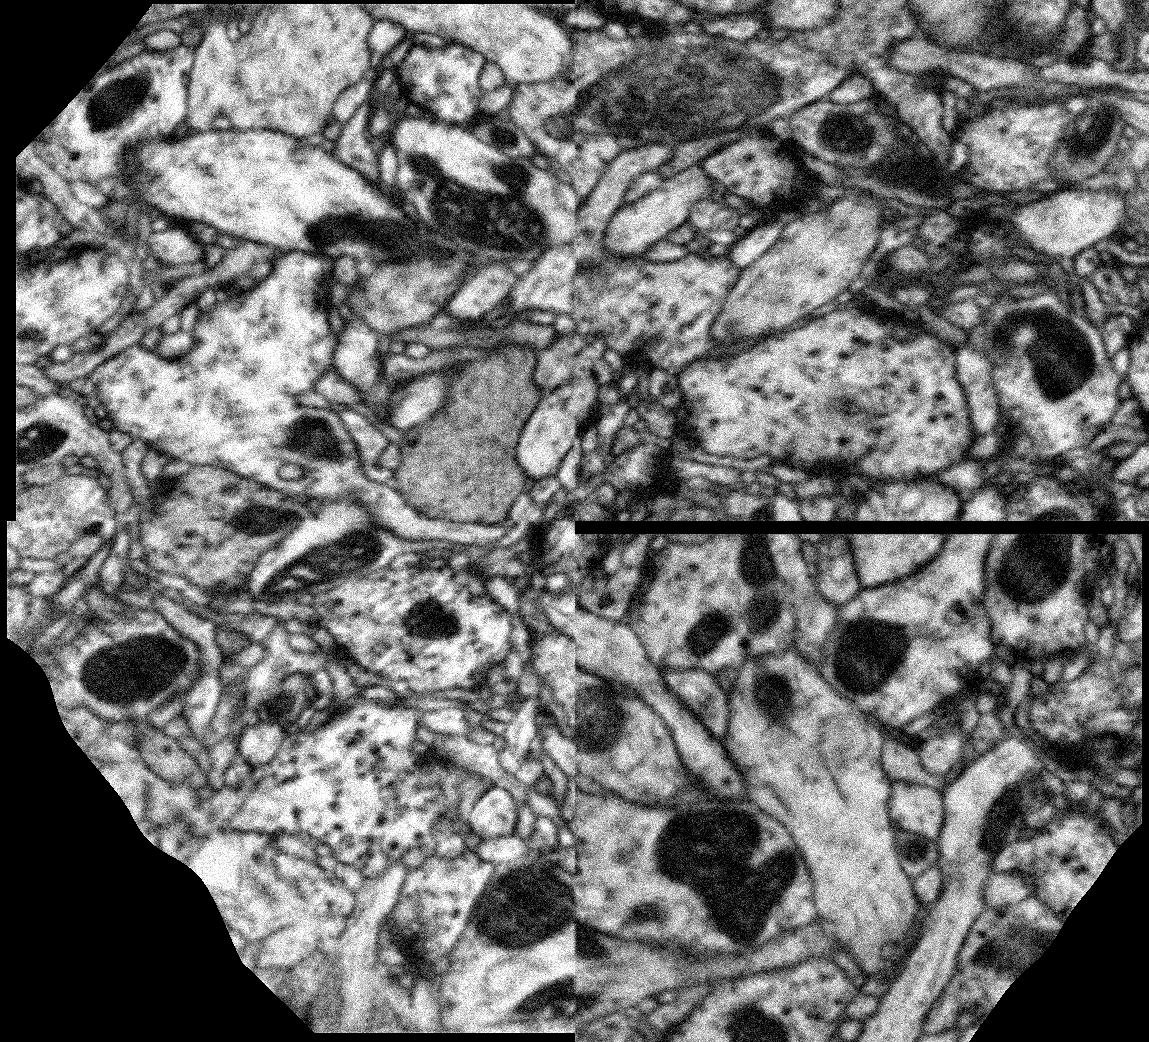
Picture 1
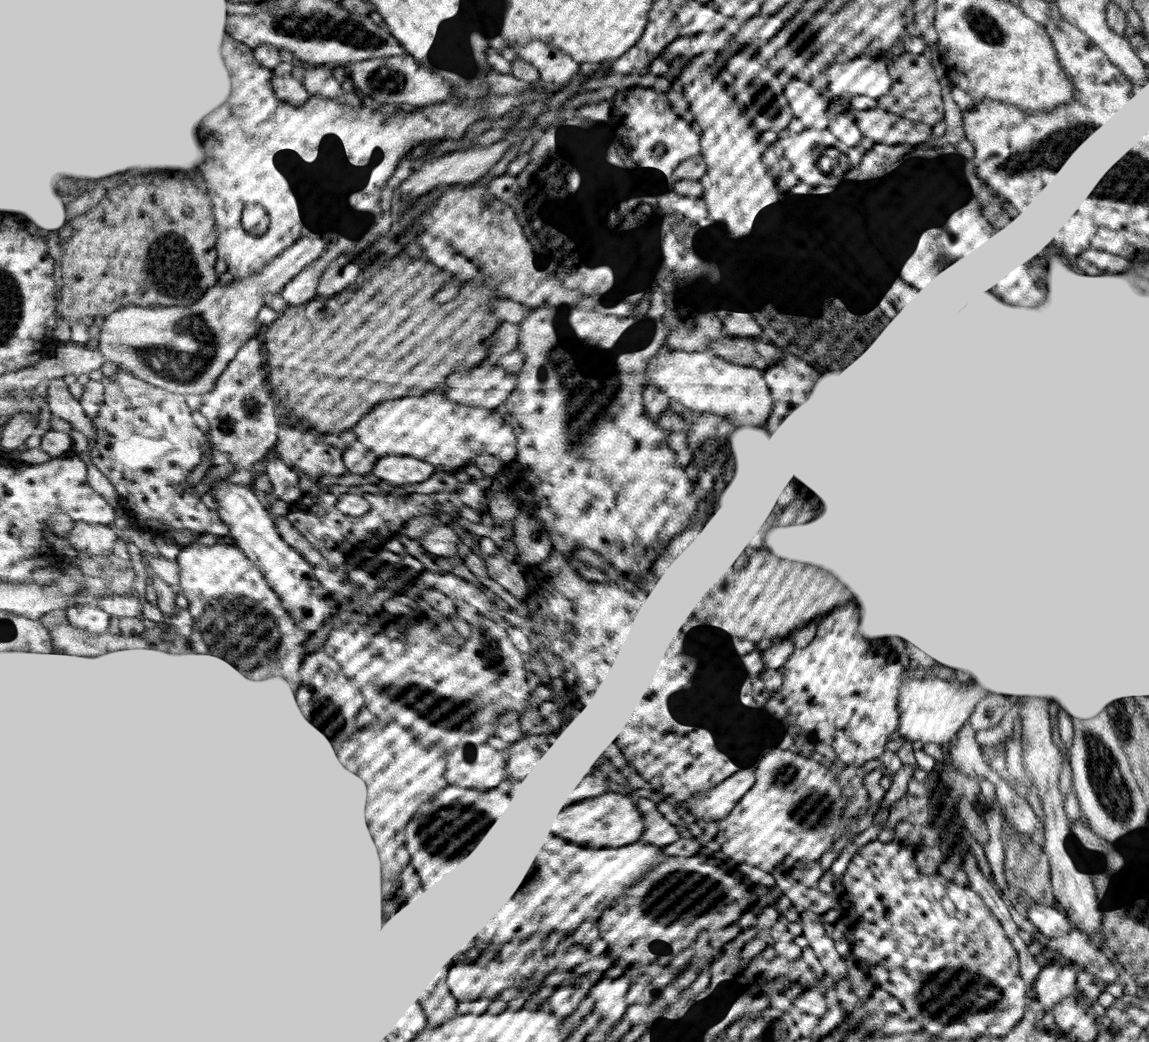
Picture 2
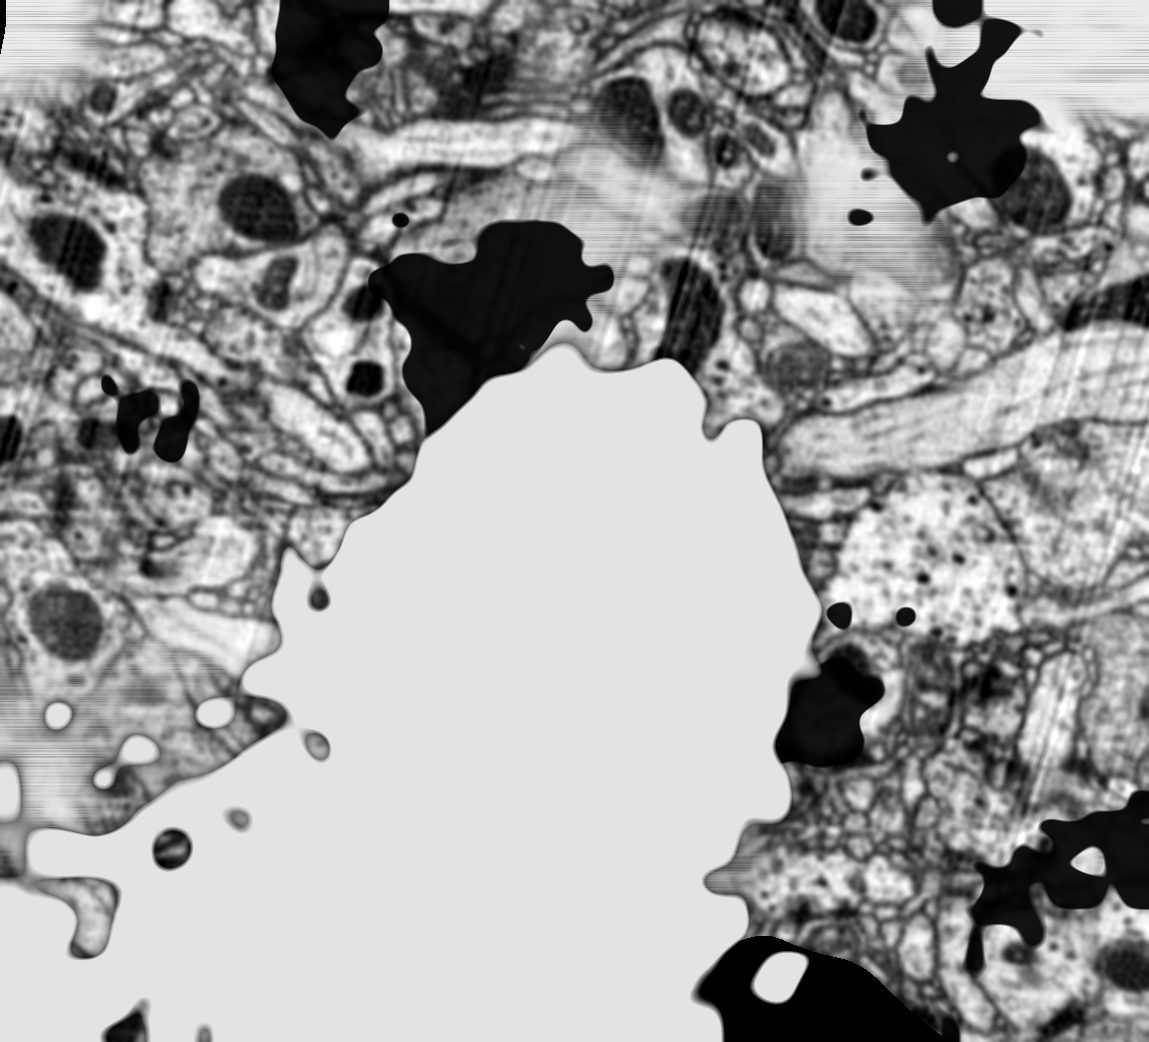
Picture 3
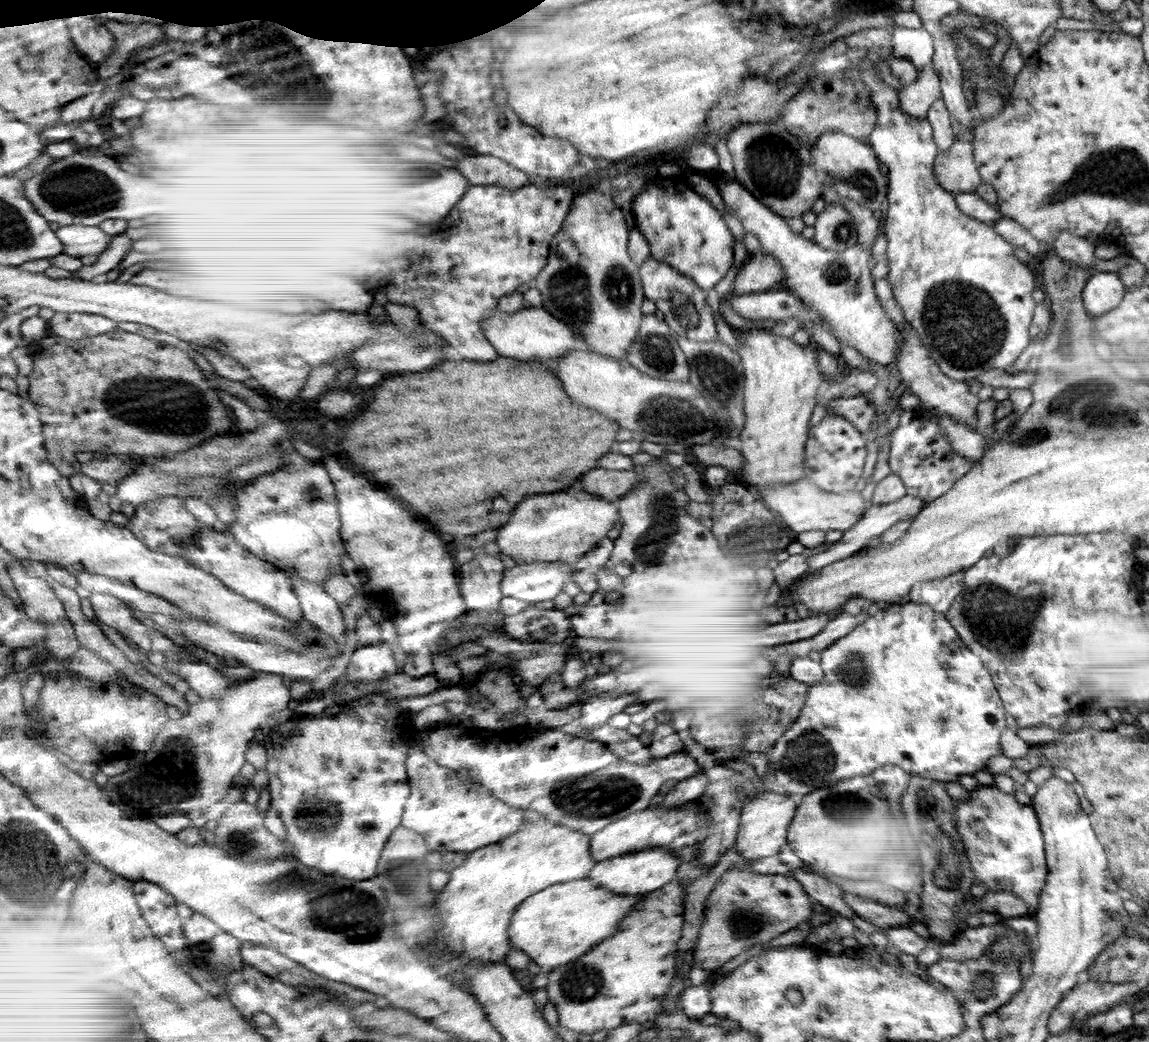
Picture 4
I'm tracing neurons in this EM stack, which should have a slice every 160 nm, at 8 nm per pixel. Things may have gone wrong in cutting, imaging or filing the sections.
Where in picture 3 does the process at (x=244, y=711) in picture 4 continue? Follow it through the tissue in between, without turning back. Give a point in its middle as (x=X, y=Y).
(x=221, y=551)

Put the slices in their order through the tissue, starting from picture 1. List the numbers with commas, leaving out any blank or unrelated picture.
1, 2, 3, 4

